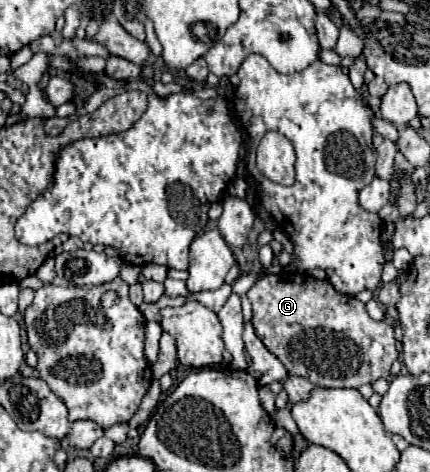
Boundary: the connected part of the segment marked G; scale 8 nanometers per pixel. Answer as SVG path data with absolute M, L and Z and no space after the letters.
M300 272L266 274L248 290L248 298L252 302L252 326L256 336L292 376L308 378L320 388L360 388L362 384L372 384L378 378L390 376L390 366L398 358L392 326L382 320L372 320L358 298L336 292L328 280L318 280Z

